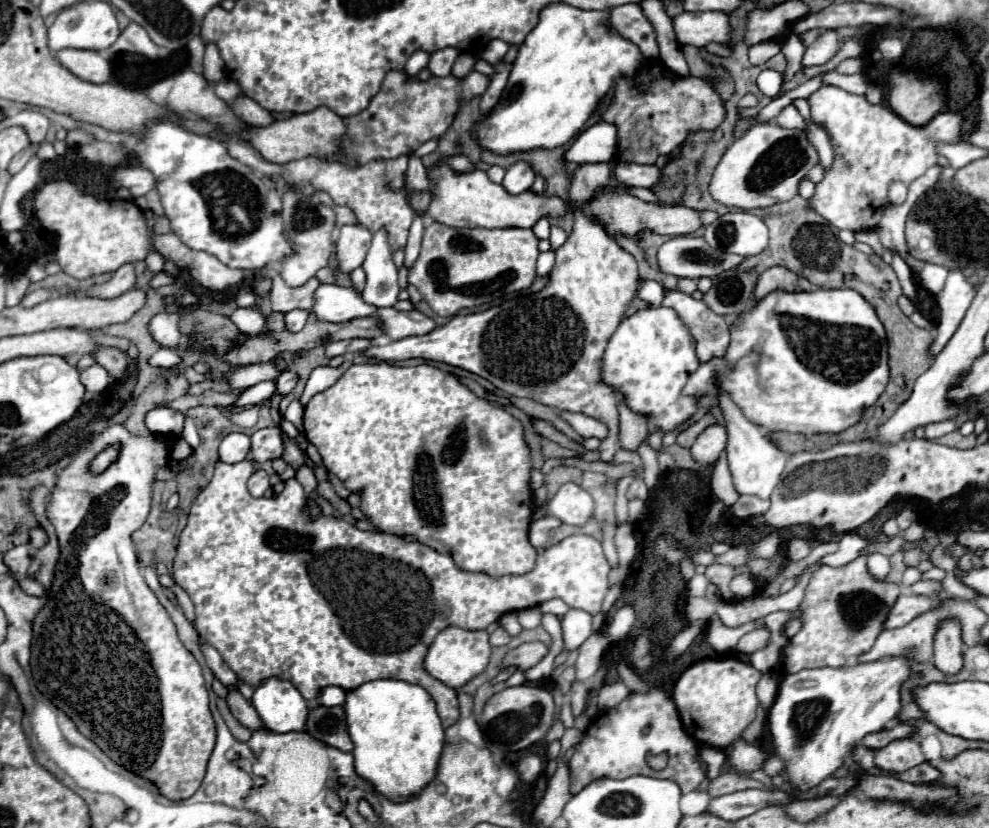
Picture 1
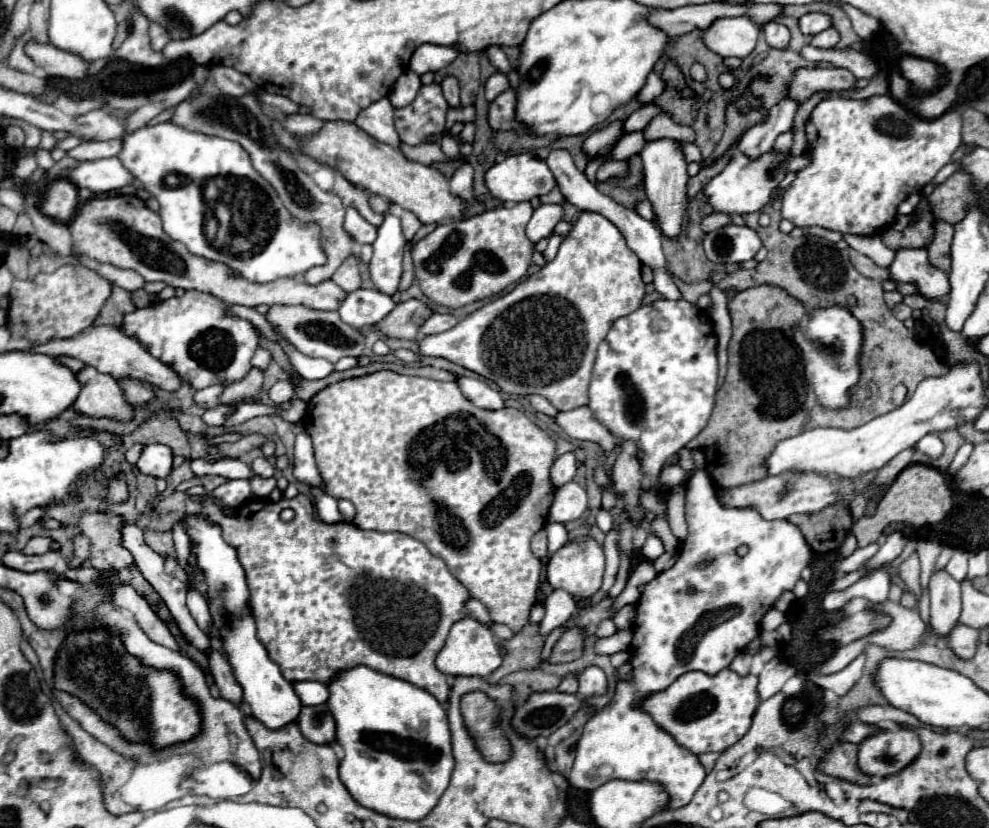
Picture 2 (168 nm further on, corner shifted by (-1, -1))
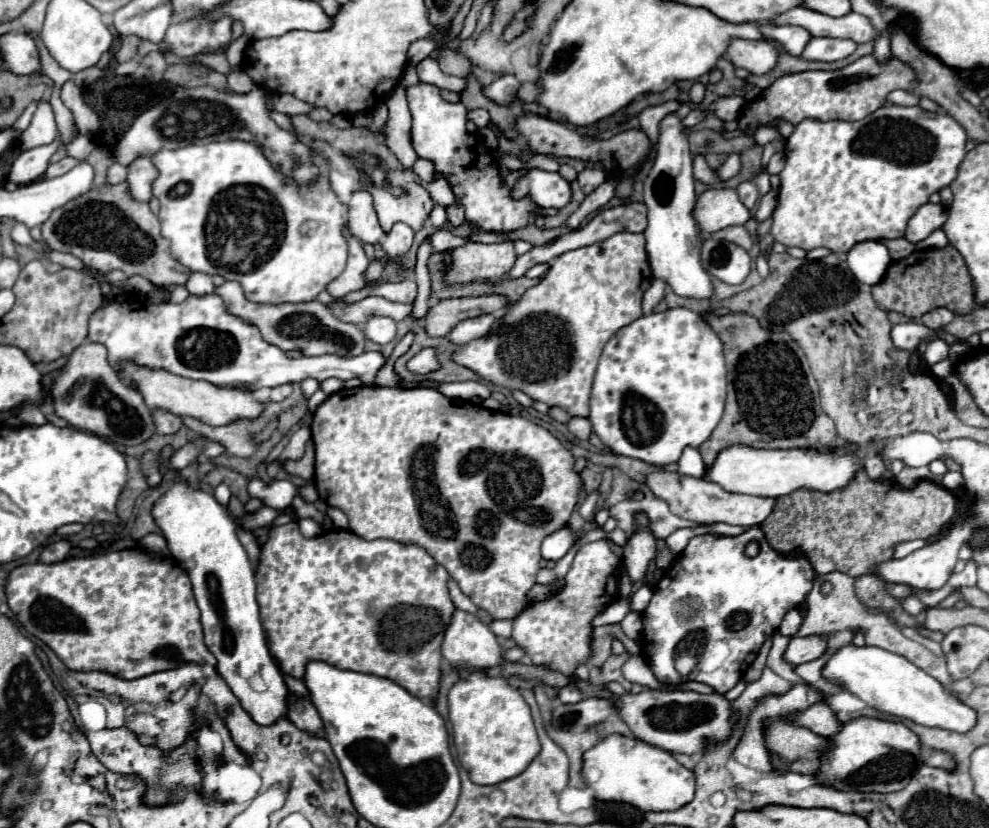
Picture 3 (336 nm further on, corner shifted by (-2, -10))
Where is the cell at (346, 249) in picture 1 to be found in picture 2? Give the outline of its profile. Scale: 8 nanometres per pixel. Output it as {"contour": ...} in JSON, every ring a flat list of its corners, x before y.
{"contour":[[354,207,346,209,344,229,358,241,358,243,374,243,376,239,376,227,370,225]]}

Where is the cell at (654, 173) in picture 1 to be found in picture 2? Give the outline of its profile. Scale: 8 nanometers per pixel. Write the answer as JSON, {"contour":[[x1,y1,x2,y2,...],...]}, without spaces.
{"contour":[[606,161,606,163,602,163,600,167,598,167,598,171,596,171,596,181,608,181,608,179,612,179,612,177,618,177,618,179,622,179,624,175,628,175,628,165,626,165,626,161]]}

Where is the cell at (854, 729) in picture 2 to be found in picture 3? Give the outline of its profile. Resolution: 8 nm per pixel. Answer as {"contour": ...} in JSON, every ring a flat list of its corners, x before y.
{"contour":[[815,704,807,708,797,716,797,720,815,734,825,738,833,738,837,732,841,732,841,722,827,704]]}

